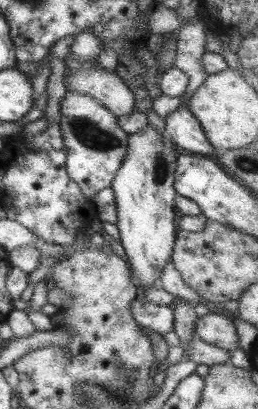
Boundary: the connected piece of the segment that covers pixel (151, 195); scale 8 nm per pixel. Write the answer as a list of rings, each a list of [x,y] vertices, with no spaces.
[[[147,124],[137,134],[127,136],[125,159],[119,170],[114,174],[110,187],[114,194],[117,214],[117,230],[120,245],[124,248],[127,268],[131,280],[137,280],[137,286],[145,291],[147,288],[158,286],[163,268],[170,261],[172,246],[175,238],[174,198],[177,196],[173,188],[177,147],[166,137],[161,137],[156,128]]]

